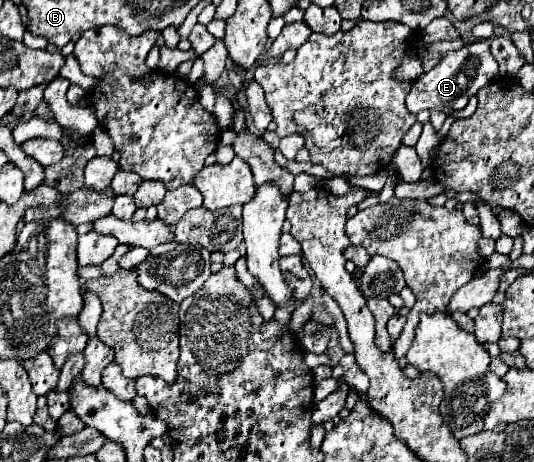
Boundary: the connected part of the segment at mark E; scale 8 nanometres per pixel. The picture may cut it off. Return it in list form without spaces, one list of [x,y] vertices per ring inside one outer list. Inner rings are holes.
[[[486,40],[474,42],[456,52],[446,52],[442,62],[434,70],[422,74],[416,80],[416,84],[412,86],[412,90],[406,98],[406,106],[414,114],[418,114],[420,110],[426,110],[426,108],[438,110],[444,114],[462,110],[468,104],[470,96],[474,96],[482,86],[490,84],[496,76],[498,76],[498,62],[490,54],[490,44]]]

